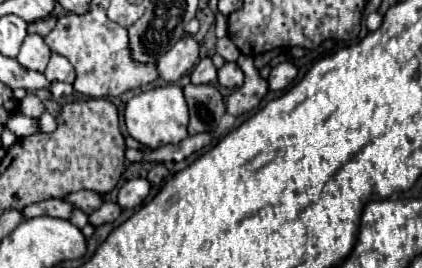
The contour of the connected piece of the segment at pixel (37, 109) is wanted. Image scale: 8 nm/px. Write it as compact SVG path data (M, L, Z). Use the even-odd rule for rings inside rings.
M35 94L25 96L25 98L21 100L21 114L31 116L31 118L43 114L43 104L41 104L41 100L39 100Z

